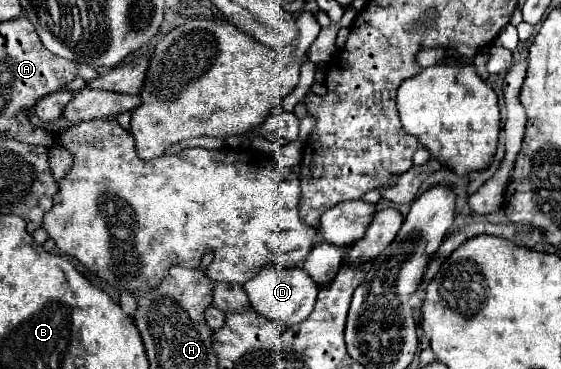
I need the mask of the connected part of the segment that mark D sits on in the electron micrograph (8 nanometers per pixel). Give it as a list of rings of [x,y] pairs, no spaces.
[[[264,265],[264,269],[256,273],[256,277],[252,277],[250,281],[244,283],[244,289],[248,293],[252,307],[260,315],[280,321],[282,325],[296,325],[296,323],[304,321],[310,315],[310,311],[314,309],[316,293],[318,293],[318,285],[314,285],[314,279],[304,269],[300,269],[300,267],[282,269],[278,265]]]

